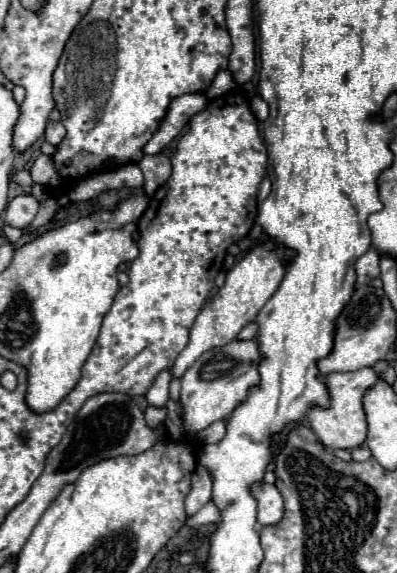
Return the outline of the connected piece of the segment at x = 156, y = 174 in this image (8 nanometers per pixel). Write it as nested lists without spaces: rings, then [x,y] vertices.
[[[162,153],[155,155],[145,155],[138,163],[144,175],[144,192],[148,197],[154,196],[157,187],[161,187],[172,174],[172,164],[170,158]]]

